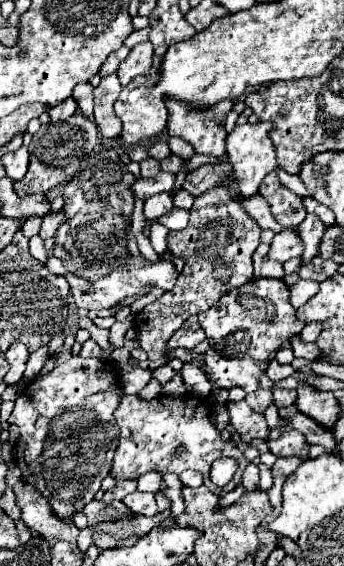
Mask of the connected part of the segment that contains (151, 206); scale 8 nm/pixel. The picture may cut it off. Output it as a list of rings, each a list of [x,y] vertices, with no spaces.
[[[157,193],[157,195],[151,195],[145,199],[143,213],[145,213],[147,221],[155,221],[161,215],[165,215],[171,207],[173,207],[173,197],[169,193]]]

